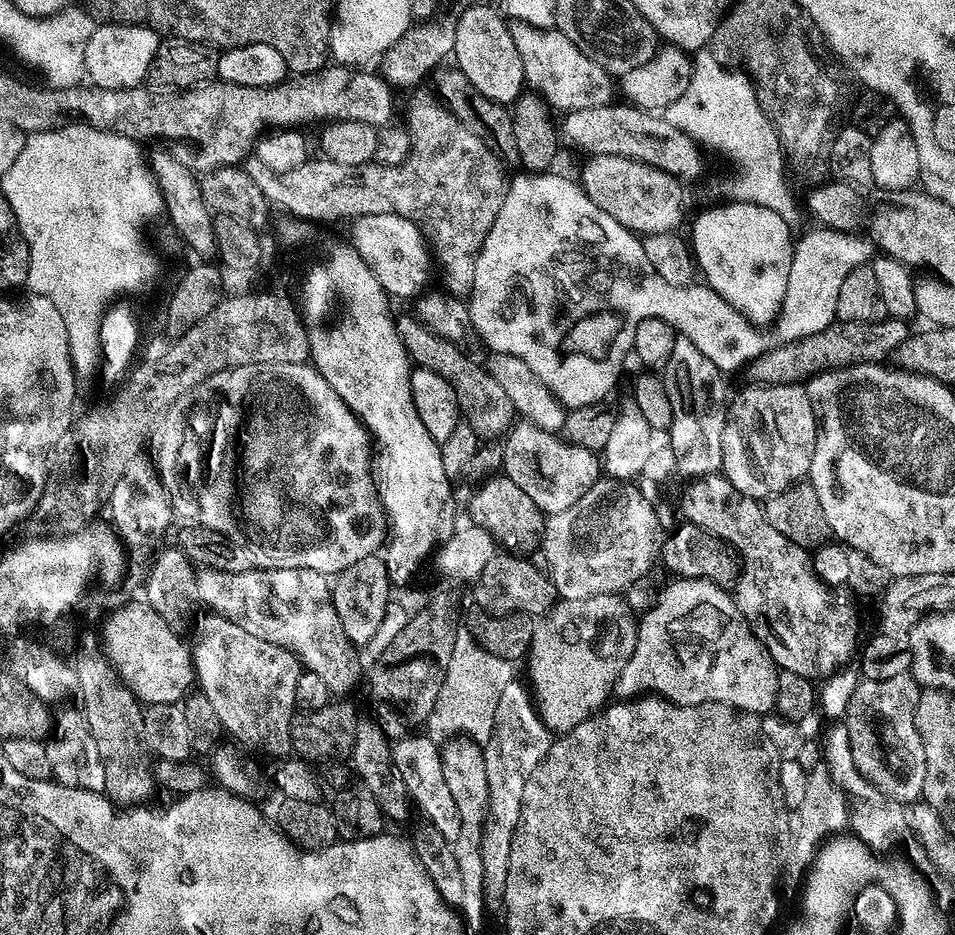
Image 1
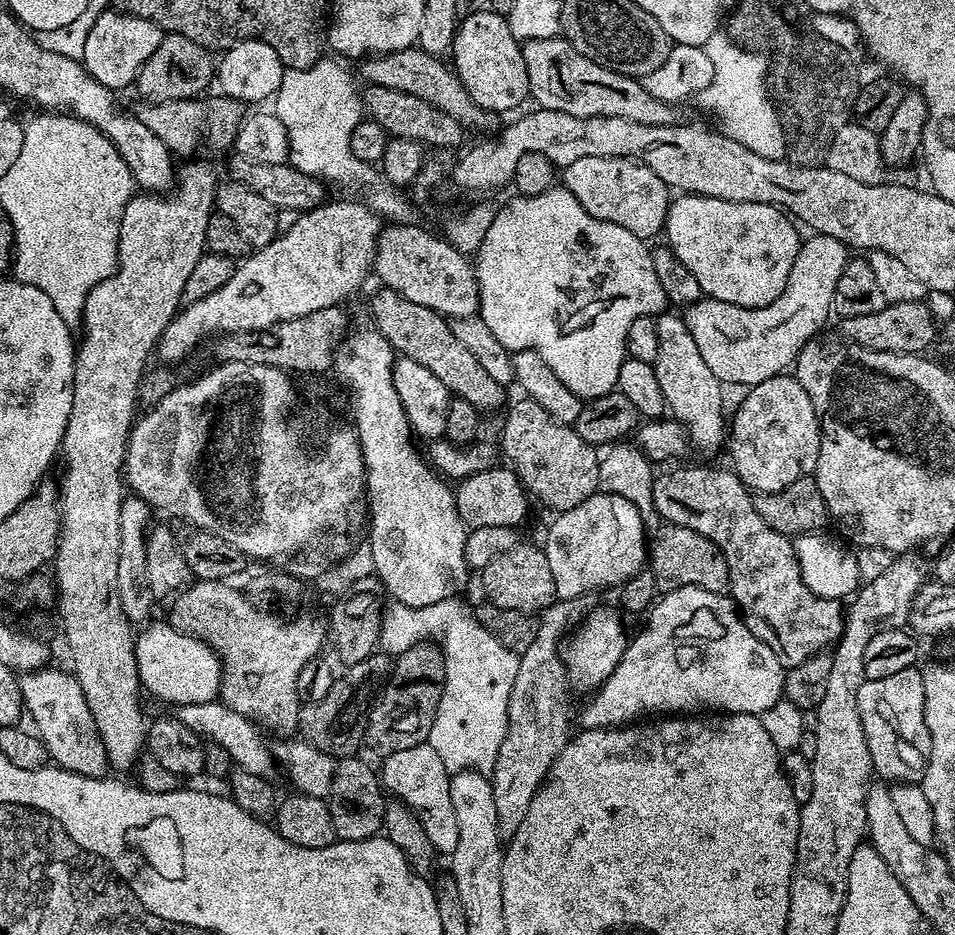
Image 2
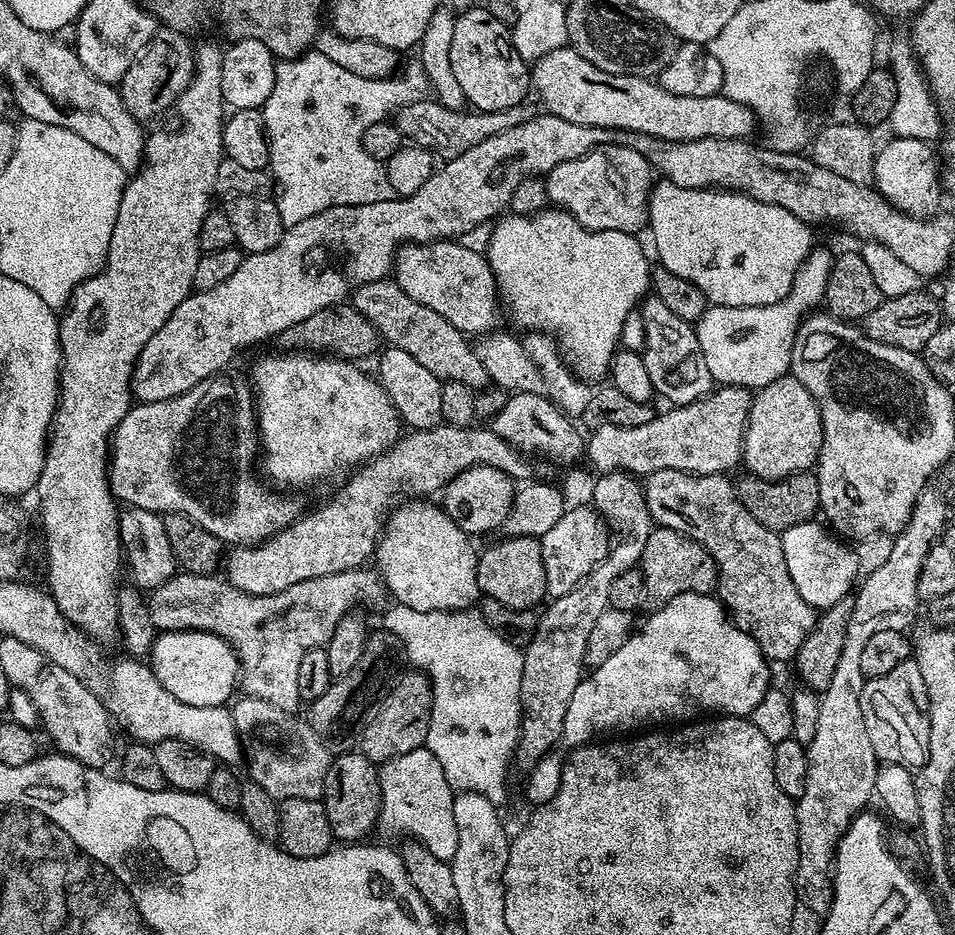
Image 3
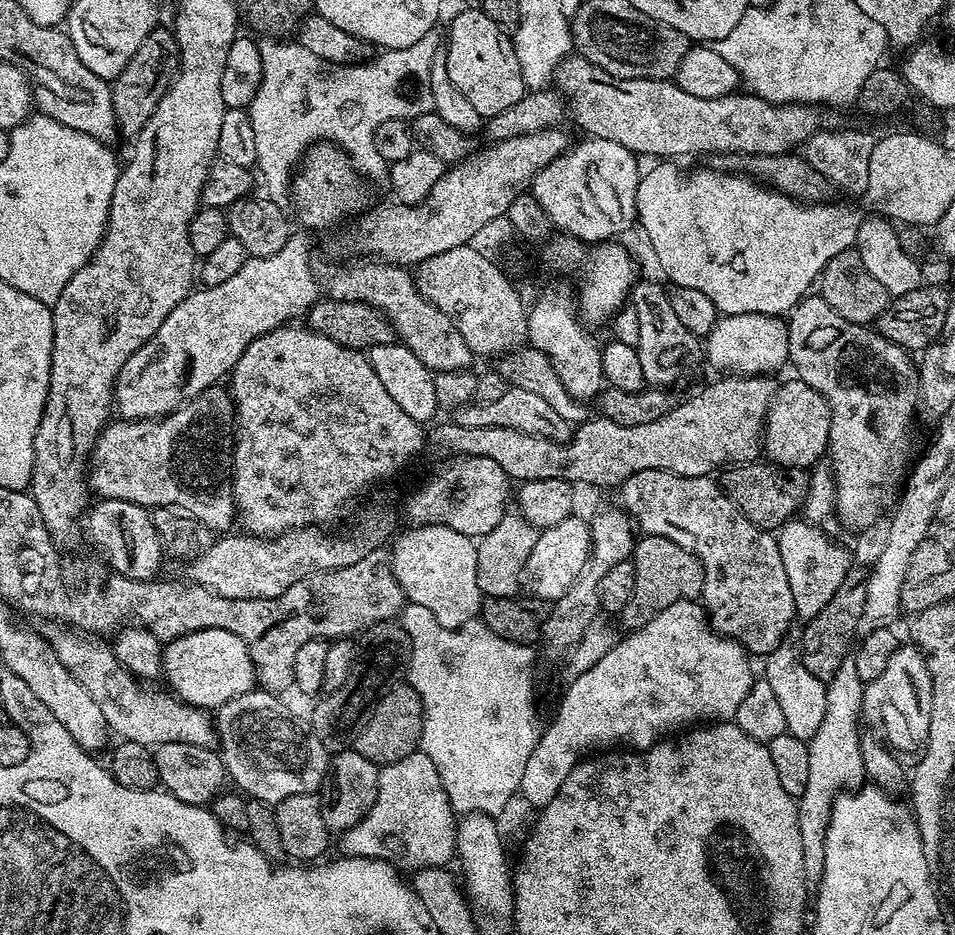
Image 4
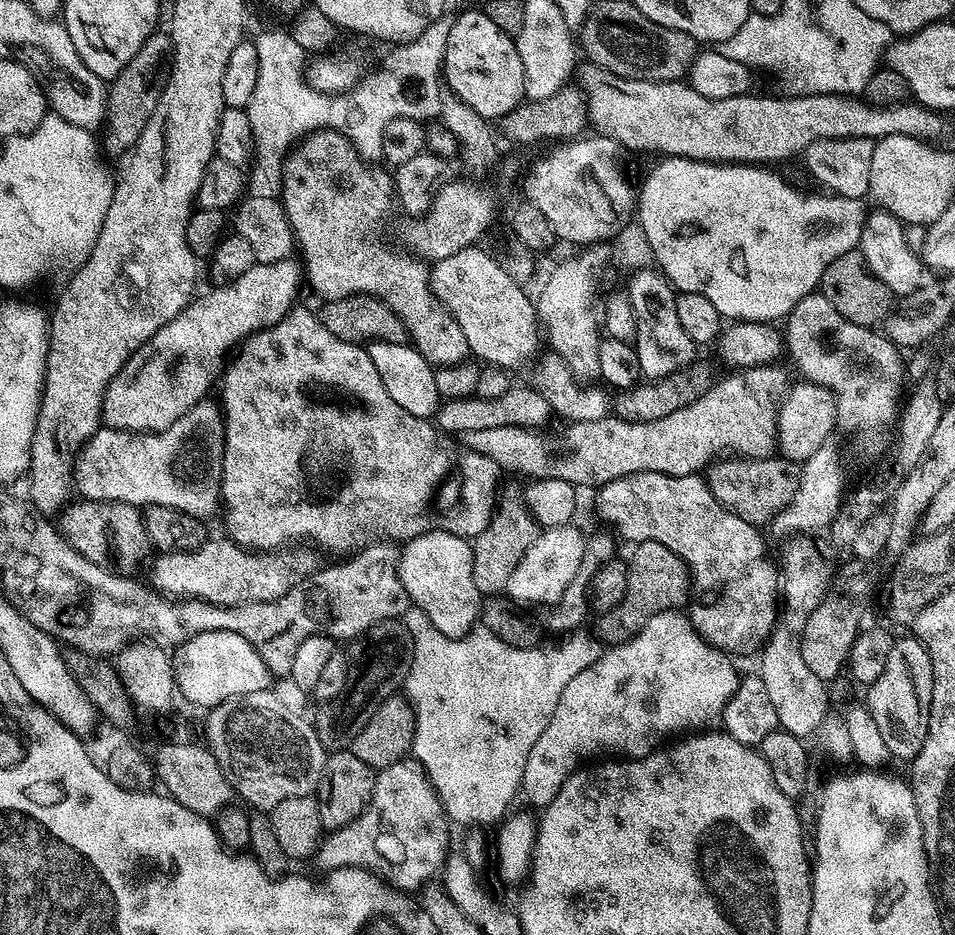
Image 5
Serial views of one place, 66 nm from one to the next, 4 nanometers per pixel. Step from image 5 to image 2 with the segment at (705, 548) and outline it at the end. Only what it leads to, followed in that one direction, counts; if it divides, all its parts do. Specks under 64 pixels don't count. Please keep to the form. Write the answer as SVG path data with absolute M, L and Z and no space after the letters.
M676 468L665 476L657 475L652 481L652 504L667 523L686 526L718 545L726 558L730 596L744 618L744 625L754 638L774 650L785 669L790 669L836 644L844 630L845 613L839 599L818 597L807 588L793 541L762 522L753 493L744 487L735 471L725 468Z

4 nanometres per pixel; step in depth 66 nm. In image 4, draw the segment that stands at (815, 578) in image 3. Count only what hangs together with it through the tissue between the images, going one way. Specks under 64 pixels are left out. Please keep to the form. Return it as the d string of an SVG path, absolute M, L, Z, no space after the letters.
M793 518L777 533L779 554L786 569L790 592L794 597L797 621L805 624L815 618L830 598L848 579L852 570L851 553L832 542L817 525L802 518Z

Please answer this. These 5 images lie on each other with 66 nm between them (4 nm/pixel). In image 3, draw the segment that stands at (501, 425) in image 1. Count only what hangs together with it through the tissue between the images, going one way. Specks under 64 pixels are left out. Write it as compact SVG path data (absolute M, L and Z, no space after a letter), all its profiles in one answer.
M385 278L362 284L351 293L350 303L363 314L391 347L406 350L420 365L426 366L441 382L460 382L474 390L489 387L488 371L478 358L475 347L465 333L458 331L442 314L434 314L430 306L414 302L396 285L395 279Z

